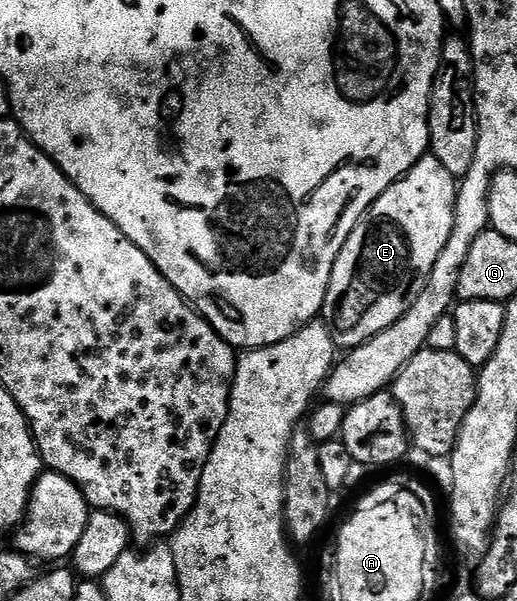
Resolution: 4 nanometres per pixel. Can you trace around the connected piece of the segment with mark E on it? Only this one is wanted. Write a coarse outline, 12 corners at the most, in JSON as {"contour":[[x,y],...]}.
{"contour":[[426,153],[364,214],[322,315],[370,341],[426,289],[457,190]]}

